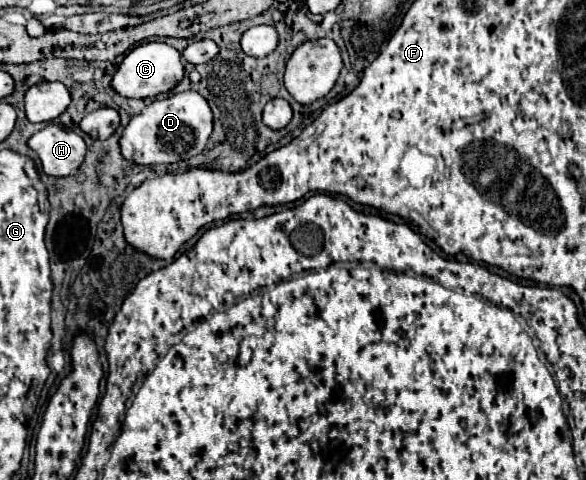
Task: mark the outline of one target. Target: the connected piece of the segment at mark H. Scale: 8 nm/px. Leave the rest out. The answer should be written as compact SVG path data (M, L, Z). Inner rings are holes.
M49 124L29 138L29 146L41 158L43 170L49 176L71 176L79 170L85 158L85 142L73 130L59 124Z

